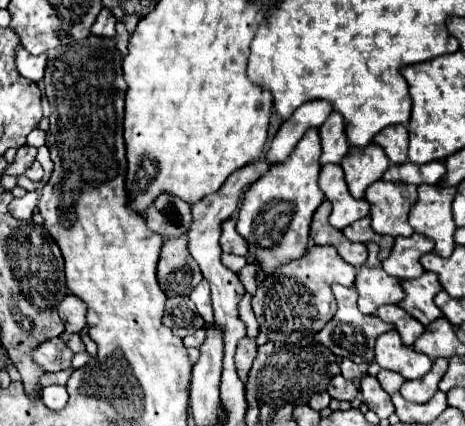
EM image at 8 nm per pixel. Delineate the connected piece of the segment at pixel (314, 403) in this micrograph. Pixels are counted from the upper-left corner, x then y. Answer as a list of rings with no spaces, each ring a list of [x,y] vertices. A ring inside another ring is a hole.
[[[318,392],[318,394],[312,394],[308,404],[314,408],[314,410],[322,410],[322,408],[328,408],[328,402],[330,402],[330,396],[328,392]]]

